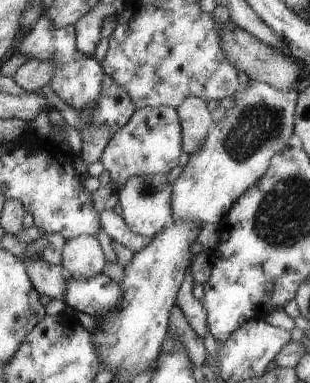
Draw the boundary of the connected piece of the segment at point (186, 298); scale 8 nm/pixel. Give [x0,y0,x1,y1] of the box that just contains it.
[176,275,207,339]

